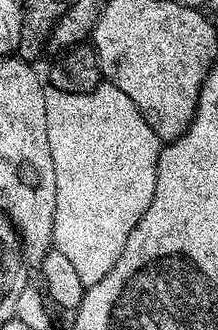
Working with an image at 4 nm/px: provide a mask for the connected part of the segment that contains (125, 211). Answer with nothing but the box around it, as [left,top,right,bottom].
[44,84,162,288]

